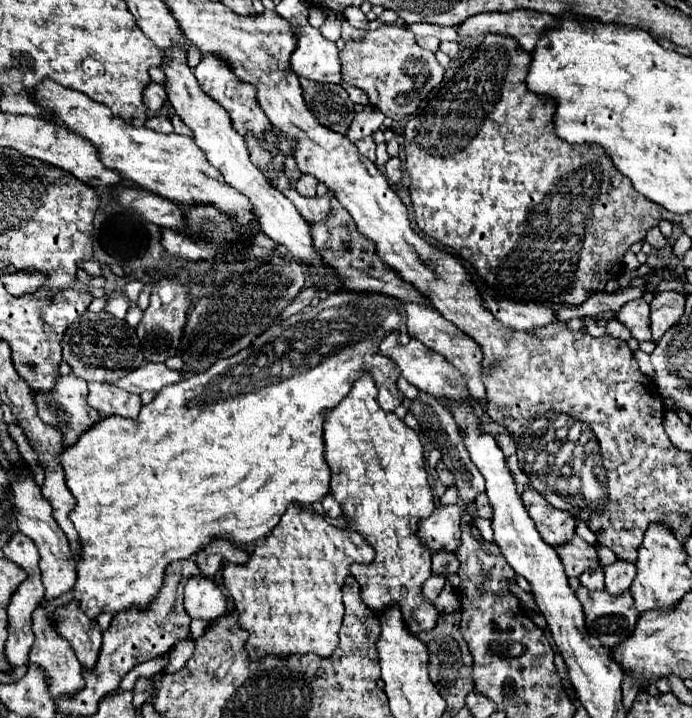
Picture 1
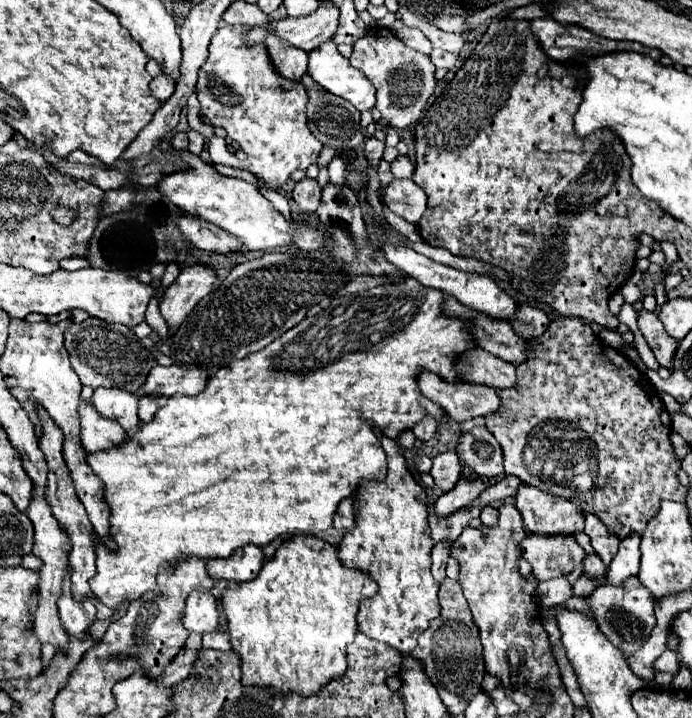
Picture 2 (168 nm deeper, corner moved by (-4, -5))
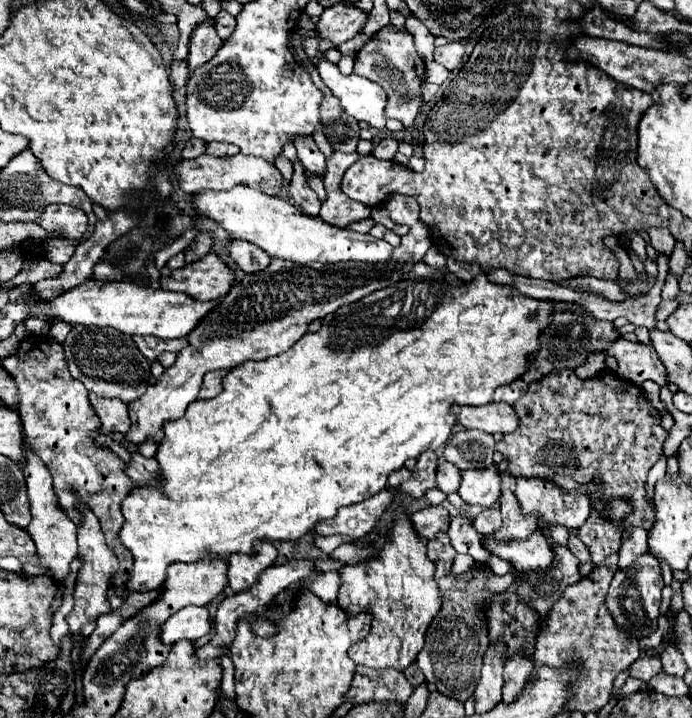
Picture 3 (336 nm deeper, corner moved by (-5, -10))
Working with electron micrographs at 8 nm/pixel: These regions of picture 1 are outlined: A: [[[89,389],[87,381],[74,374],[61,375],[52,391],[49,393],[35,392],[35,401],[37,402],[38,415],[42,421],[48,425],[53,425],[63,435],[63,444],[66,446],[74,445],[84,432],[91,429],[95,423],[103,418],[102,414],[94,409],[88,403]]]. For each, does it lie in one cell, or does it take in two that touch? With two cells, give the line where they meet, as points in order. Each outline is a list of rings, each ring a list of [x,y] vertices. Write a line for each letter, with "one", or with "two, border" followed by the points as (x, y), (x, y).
A: one

